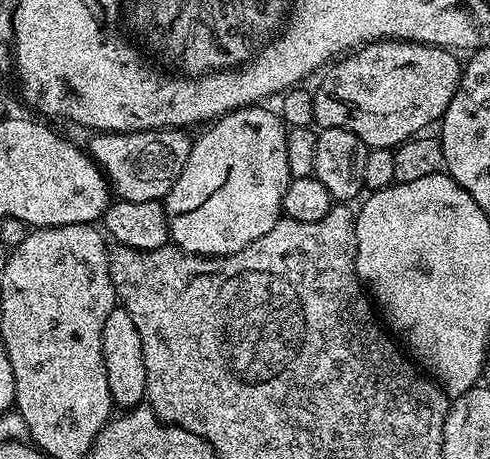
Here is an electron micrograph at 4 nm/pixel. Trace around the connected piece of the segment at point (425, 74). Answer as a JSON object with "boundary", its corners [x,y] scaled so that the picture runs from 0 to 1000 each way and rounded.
{"boundary":[[[827,83],[822,87],[767,87],[757,96],[737,100],[716,118],[704,120],[700,126],[688,129],[684,137],[667,150],[669,157],[653,174],[653,185],[641,192],[637,211],[641,214],[641,264],[653,279],[696,279],[698,283],[714,283],[735,307],[751,316],[753,325],[788,322],[806,325],[824,312],[827,305],[841,303],[843,296],[855,296],[867,283],[892,268],[904,255],[908,240],[918,231],[918,222],[927,214],[927,205],[939,185],[939,159],[943,155],[943,131],[929,122],[929,111],[916,109],[906,100],[886,96],[851,96],[847,85]]]}

